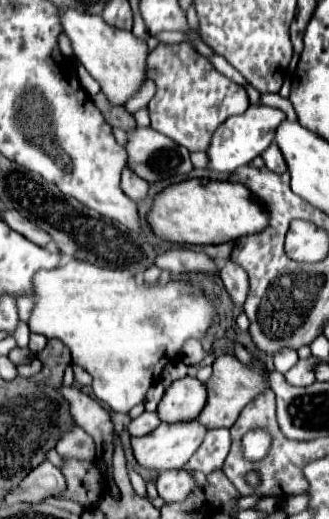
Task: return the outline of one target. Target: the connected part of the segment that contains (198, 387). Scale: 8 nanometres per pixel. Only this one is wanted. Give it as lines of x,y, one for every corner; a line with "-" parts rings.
183,377
173,381
157,407
157,413
167,423
185,419
197,419
207,403
207,387
195,377

